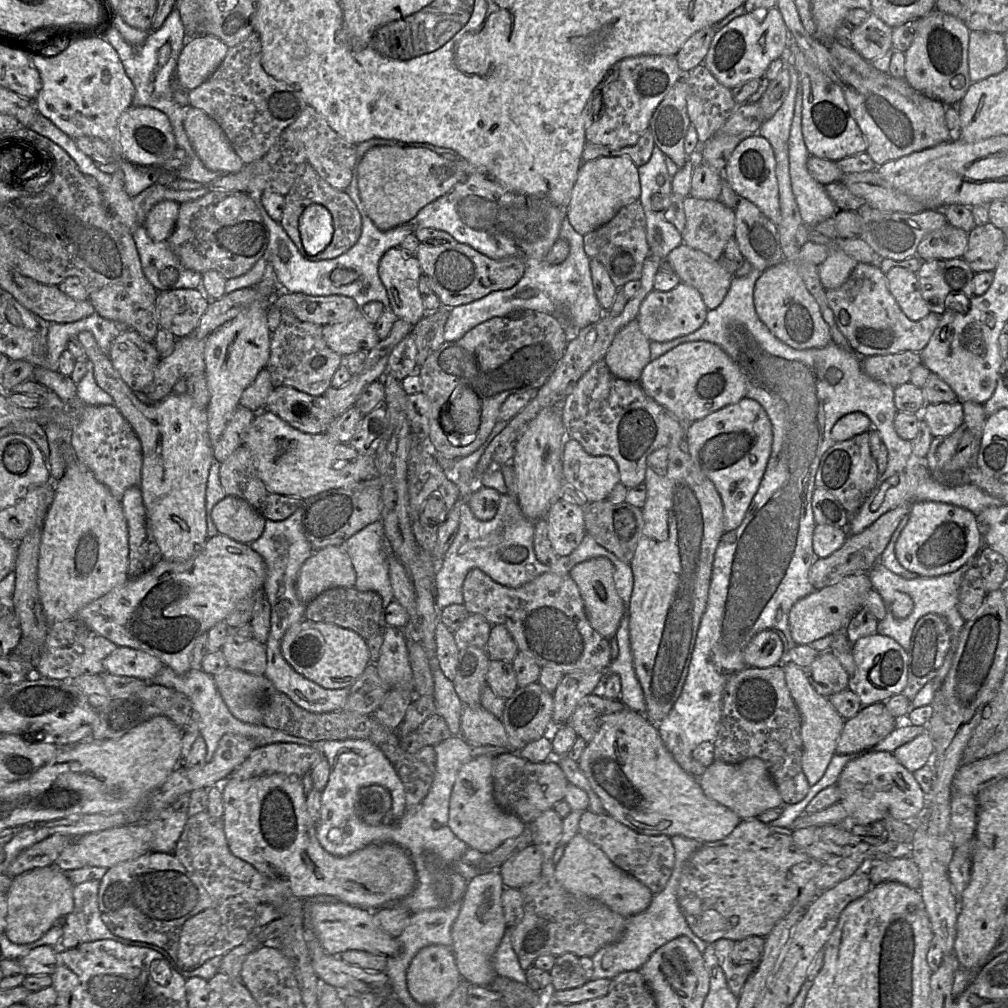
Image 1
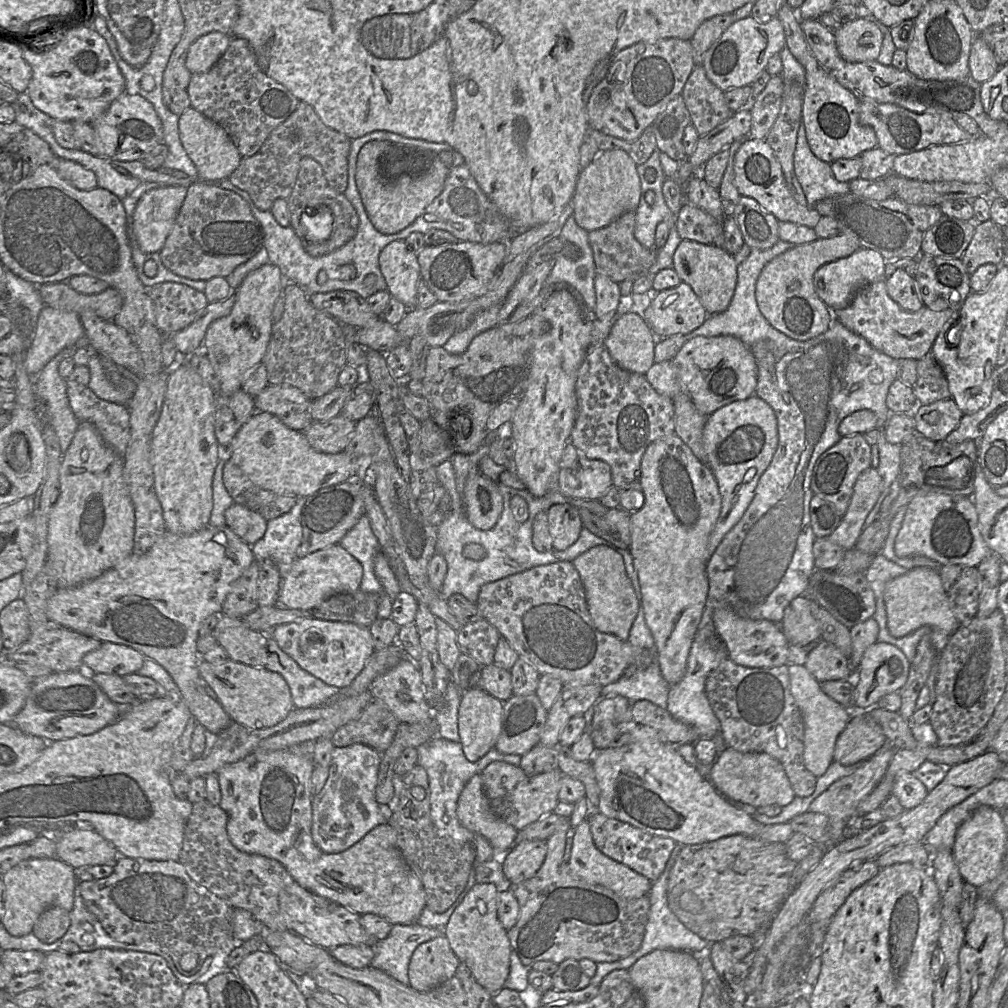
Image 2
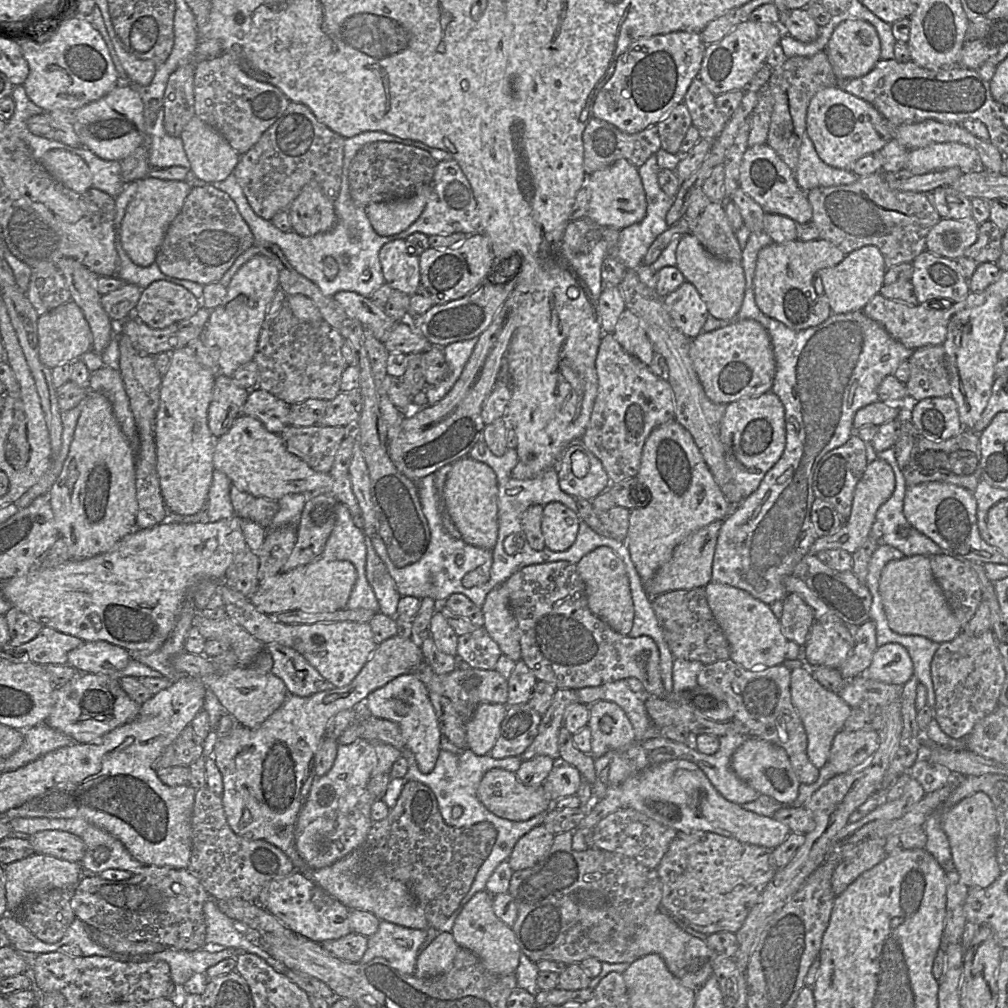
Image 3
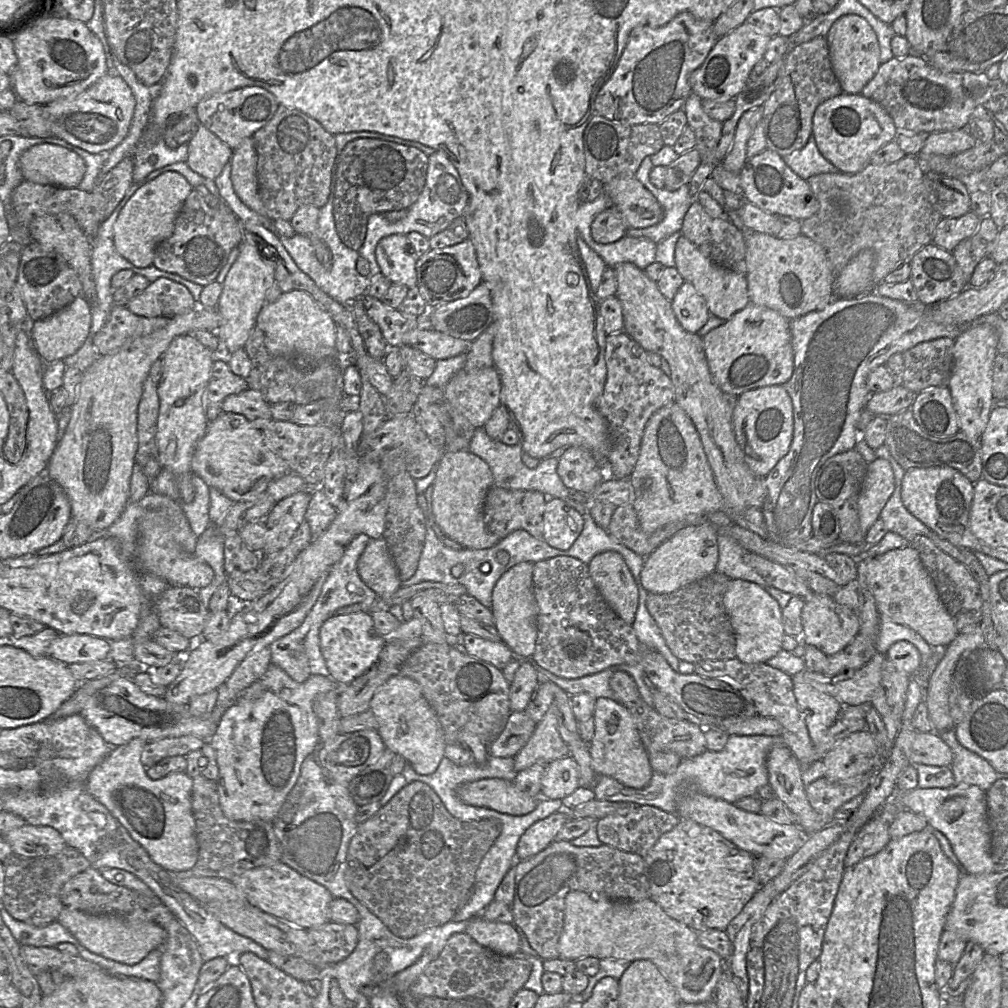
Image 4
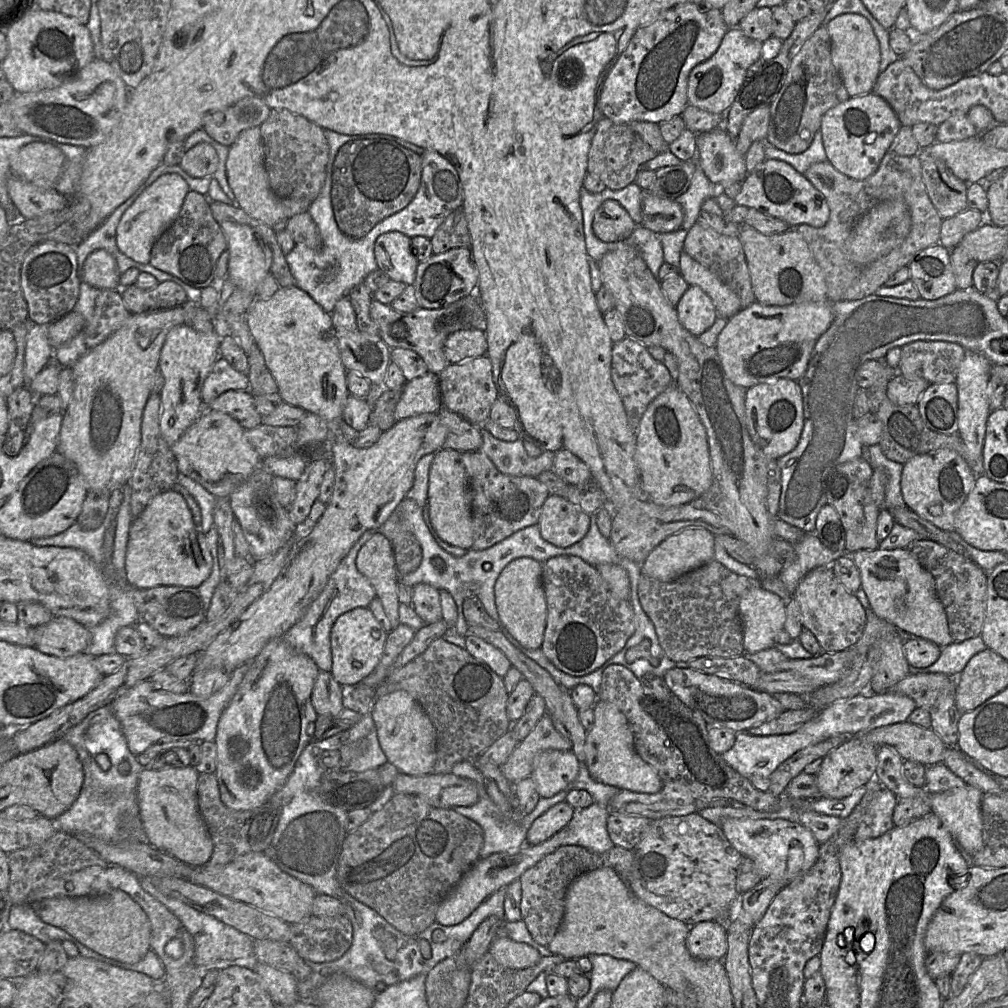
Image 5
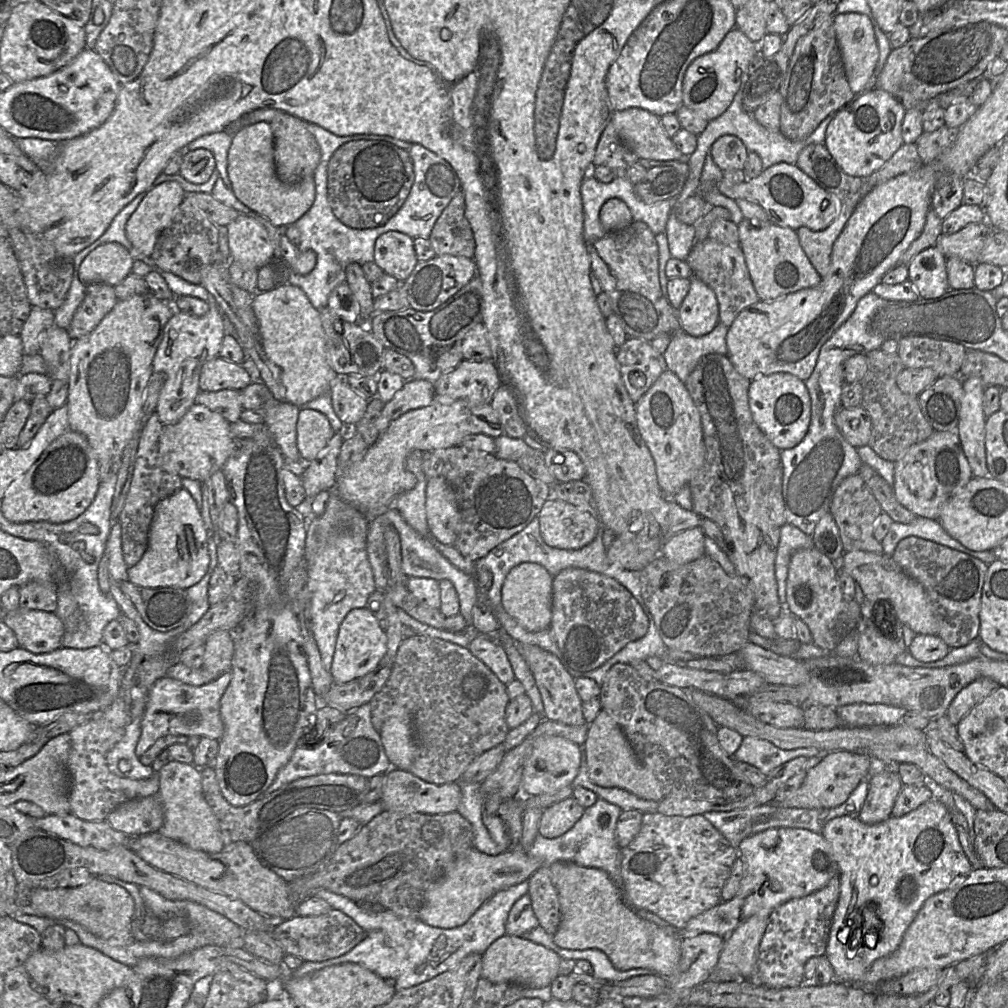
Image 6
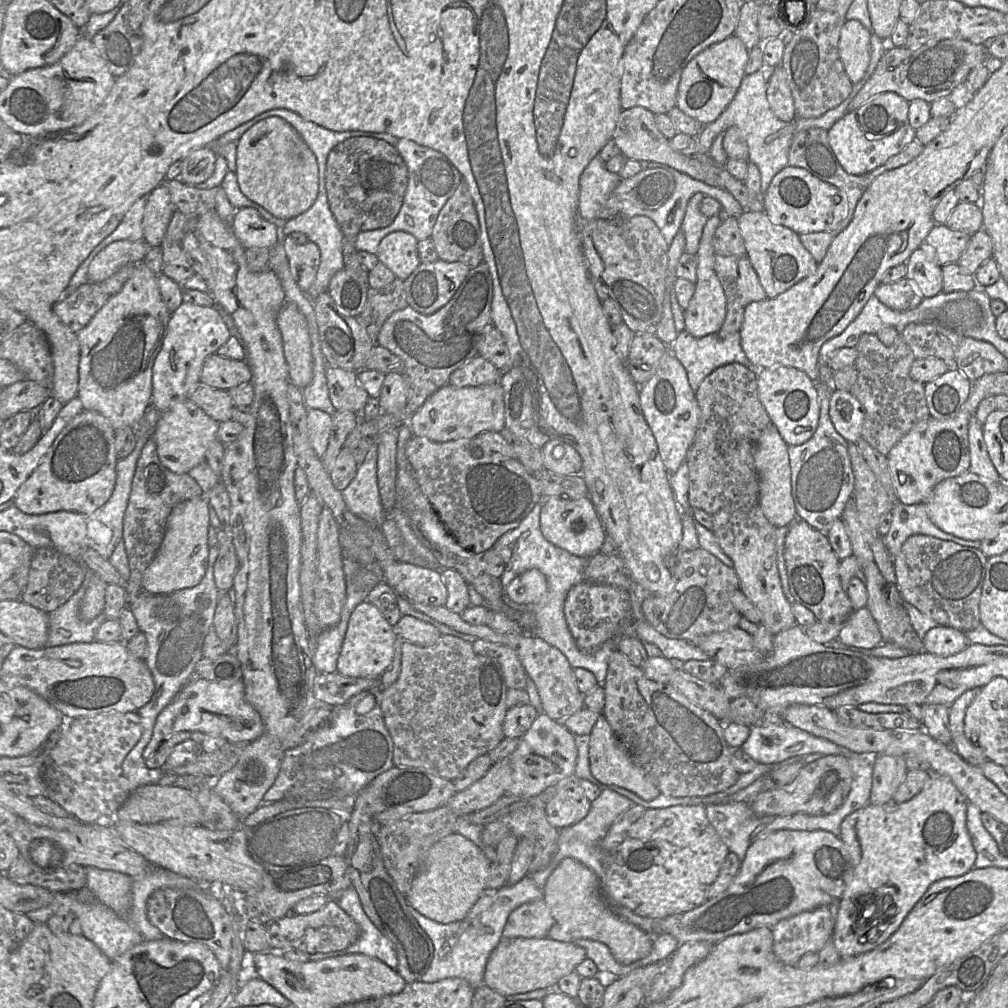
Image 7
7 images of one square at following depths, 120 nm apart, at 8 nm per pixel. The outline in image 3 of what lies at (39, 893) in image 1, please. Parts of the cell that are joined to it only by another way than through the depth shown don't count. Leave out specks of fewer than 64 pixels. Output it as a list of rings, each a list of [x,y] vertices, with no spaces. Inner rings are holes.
[[[33,854],[4,866],[6,876],[7,913],[11,914],[26,899],[52,889],[63,889],[76,886],[82,877],[82,866],[79,862],[70,862],[50,855]]]

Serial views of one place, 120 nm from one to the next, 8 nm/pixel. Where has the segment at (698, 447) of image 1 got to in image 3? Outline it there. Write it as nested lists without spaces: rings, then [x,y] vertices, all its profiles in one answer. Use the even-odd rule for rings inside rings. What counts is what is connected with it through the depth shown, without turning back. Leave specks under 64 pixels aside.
[[[766,392],[726,405],[720,426],[720,439],[732,478],[746,498],[757,490],[766,473],[784,451],[786,426],[785,410],[781,400],[773,392]],[[722,520],[714,521],[690,534],[673,551],[671,558],[657,570],[652,578],[644,582],[649,597],[657,597],[677,590],[705,588],[712,582],[712,567],[718,535],[723,524]]]

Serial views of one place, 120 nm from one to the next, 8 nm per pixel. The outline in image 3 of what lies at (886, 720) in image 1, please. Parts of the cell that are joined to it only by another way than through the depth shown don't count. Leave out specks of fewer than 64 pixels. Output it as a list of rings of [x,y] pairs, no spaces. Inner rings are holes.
[[[858,730],[858,731],[839,731],[832,742],[829,753],[828,762],[833,765],[835,772],[843,774],[861,767],[873,756],[879,746],[878,732],[873,730]]]

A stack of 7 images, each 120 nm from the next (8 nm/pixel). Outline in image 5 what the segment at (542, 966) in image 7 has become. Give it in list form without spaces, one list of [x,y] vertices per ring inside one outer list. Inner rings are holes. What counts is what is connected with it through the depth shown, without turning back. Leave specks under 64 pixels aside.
[[[508,936],[493,939],[488,952],[502,966],[512,969],[524,969],[536,965],[542,955],[532,946],[516,942]]]

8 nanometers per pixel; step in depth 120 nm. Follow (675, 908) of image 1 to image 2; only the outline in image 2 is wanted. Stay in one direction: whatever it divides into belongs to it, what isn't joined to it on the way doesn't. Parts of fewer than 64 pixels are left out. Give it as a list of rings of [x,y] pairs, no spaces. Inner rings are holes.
[[[676,843],[666,867],[657,881],[652,884],[649,892],[650,910],[648,922],[646,925],[645,935],[640,948],[630,956],[615,961],[615,962],[600,962],[597,963],[597,970],[594,977],[591,979],[591,985],[599,986],[603,979],[614,970],[629,970],[641,957],[656,950],[656,949],[675,949],[683,950],[693,953],[694,955],[701,955],[710,948],[711,943],[702,939],[697,934],[689,930],[671,911],[668,904],[667,887],[670,871],[675,863],[675,860],[681,850],[683,844]]]

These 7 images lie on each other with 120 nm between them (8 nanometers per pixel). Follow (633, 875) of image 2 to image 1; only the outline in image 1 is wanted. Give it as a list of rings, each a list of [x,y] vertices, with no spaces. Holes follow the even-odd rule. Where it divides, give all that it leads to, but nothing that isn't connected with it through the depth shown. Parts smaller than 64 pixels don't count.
[[[579,832],[565,847],[556,865],[555,877],[567,891],[599,900],[626,918],[642,913],[652,901],[653,893],[647,886],[617,867],[601,849]]]

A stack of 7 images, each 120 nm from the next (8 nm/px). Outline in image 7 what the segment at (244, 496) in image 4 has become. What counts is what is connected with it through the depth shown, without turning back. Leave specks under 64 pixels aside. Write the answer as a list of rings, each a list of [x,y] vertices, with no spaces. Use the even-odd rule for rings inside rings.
[[[189,399],[178,402],[161,413],[151,436],[162,465],[174,473],[184,474],[204,462],[209,444],[217,439],[218,425],[218,422]]]

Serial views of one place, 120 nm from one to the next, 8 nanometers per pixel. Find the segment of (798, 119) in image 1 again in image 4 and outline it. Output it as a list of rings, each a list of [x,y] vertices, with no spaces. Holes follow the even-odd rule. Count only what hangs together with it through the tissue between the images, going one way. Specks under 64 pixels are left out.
[[[812,135],[802,149],[796,150],[782,159],[796,175],[804,180],[817,174],[839,172],[819,152]]]

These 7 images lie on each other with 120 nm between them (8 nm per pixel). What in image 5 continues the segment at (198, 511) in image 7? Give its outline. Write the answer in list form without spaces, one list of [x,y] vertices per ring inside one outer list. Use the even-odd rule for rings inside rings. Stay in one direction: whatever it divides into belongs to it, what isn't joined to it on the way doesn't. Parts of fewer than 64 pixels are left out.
[[[168,490],[153,497],[143,512],[133,520],[127,543],[125,569],[129,584],[137,589],[156,586],[183,586],[198,588],[211,574],[213,560],[205,534],[197,529],[191,510],[184,497]]]

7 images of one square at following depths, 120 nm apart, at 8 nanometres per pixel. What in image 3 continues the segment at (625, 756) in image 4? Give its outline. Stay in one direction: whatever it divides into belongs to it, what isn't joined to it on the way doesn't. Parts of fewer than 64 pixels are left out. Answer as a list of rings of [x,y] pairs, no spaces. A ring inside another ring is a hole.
[[[601,700],[592,704],[589,709],[590,755],[594,759],[636,742],[632,723],[619,705]]]

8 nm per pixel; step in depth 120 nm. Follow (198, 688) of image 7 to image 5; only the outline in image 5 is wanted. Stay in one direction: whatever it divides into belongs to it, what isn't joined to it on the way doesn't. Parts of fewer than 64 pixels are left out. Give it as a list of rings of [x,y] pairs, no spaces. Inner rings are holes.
[[[244,663],[235,669],[227,684],[207,699],[197,697],[189,690],[175,694],[156,689],[149,679],[125,691],[111,703],[111,707],[121,725],[128,749],[138,756],[157,742],[214,741],[220,716],[235,695],[248,667],[249,663]]]

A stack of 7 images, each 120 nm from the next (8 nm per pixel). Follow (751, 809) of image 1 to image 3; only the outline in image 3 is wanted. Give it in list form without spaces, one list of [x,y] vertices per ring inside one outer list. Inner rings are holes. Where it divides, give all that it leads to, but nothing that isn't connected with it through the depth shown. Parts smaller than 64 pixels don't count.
[[[747,738],[734,752],[731,767],[735,774],[749,786],[774,798],[784,806],[791,806],[799,794],[800,781],[791,765],[787,752],[780,746],[756,738]]]

